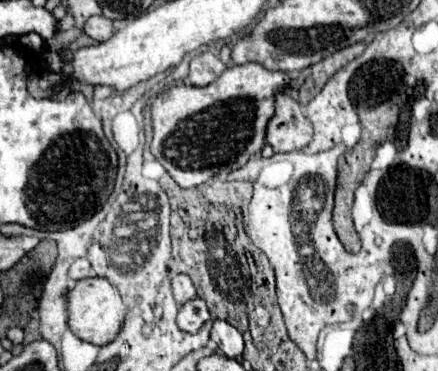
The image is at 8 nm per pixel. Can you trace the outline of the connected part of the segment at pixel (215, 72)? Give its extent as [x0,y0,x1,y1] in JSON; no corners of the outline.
[188,51,226,87]

